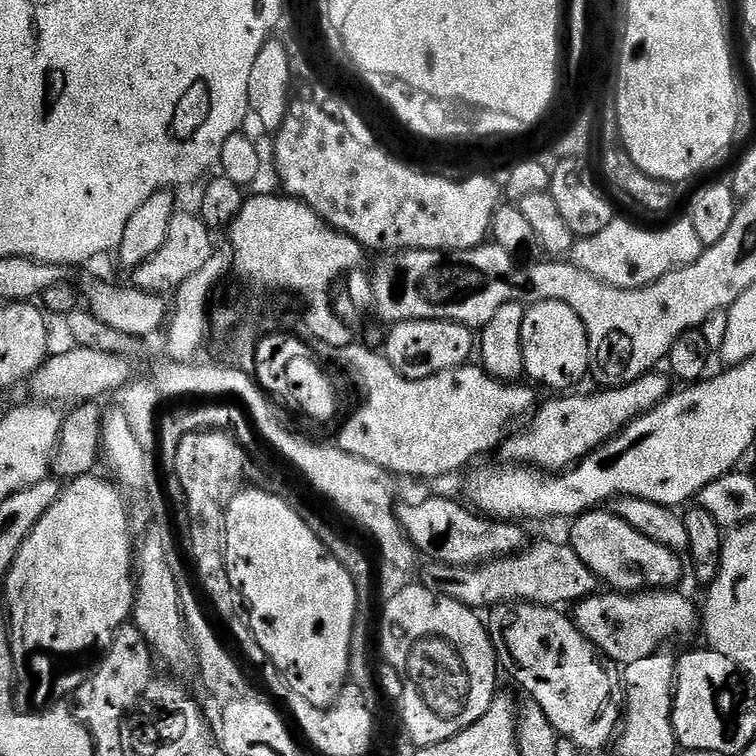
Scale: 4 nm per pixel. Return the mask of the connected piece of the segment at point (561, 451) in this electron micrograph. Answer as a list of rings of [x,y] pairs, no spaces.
[[[649,370],[644,375],[639,376],[634,382],[623,386],[604,386],[596,390],[600,392],[584,392],[581,396],[572,396],[576,394],[553,395],[556,396],[553,400],[548,400],[545,404],[543,401],[531,413],[530,419],[527,421],[527,423],[529,422],[528,428],[522,429],[521,432],[513,431],[503,441],[503,459],[508,462],[527,464],[545,470],[563,470],[572,467],[573,464],[588,456],[593,449],[600,447],[605,440],[610,440],[617,432],[621,432],[640,413],[649,412],[654,406],[662,403],[674,388],[673,381],[667,375],[665,376],[660,373],[660,370]]]

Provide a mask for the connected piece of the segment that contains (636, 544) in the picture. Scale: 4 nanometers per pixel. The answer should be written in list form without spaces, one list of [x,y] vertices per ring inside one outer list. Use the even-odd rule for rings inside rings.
[[[589,510],[581,512],[571,521],[572,549],[595,575],[616,590],[658,590],[663,586],[676,586],[683,574],[681,557],[672,549],[646,538],[630,526],[621,516],[611,510]]]

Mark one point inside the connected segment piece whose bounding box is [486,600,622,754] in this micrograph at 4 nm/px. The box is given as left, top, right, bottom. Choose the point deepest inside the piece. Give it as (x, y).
(539, 645)

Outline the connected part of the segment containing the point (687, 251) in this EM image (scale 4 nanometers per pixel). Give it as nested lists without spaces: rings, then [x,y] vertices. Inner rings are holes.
[[[614,218],[606,230],[598,230],[598,234],[577,239],[572,245],[570,260],[586,270],[586,274],[615,288],[647,288],[667,272],[694,263],[701,251],[698,234],[687,218],[680,218],[677,224],[660,228],[657,232],[639,228],[628,220]]]

